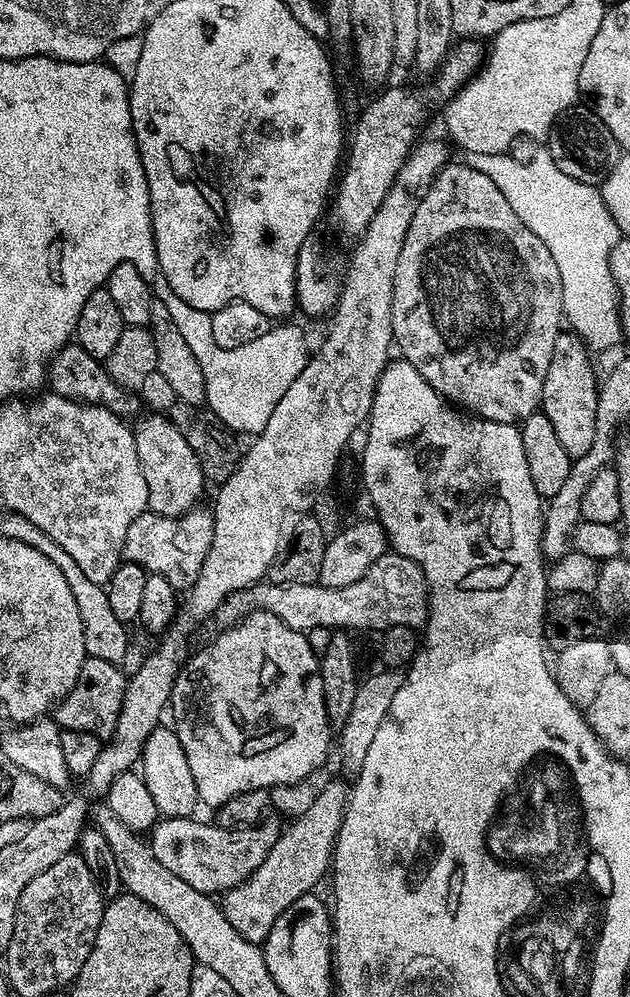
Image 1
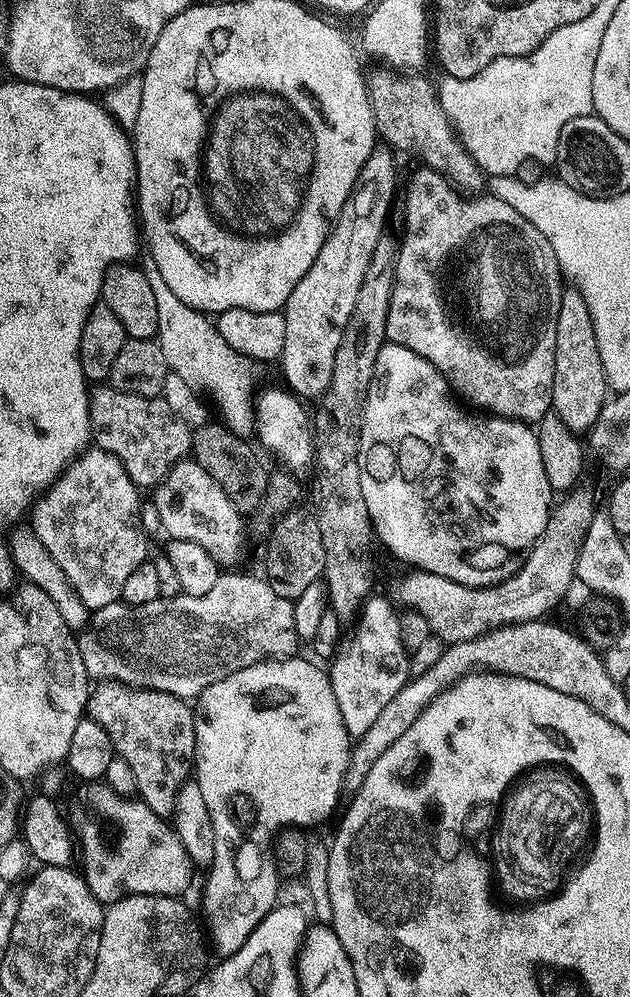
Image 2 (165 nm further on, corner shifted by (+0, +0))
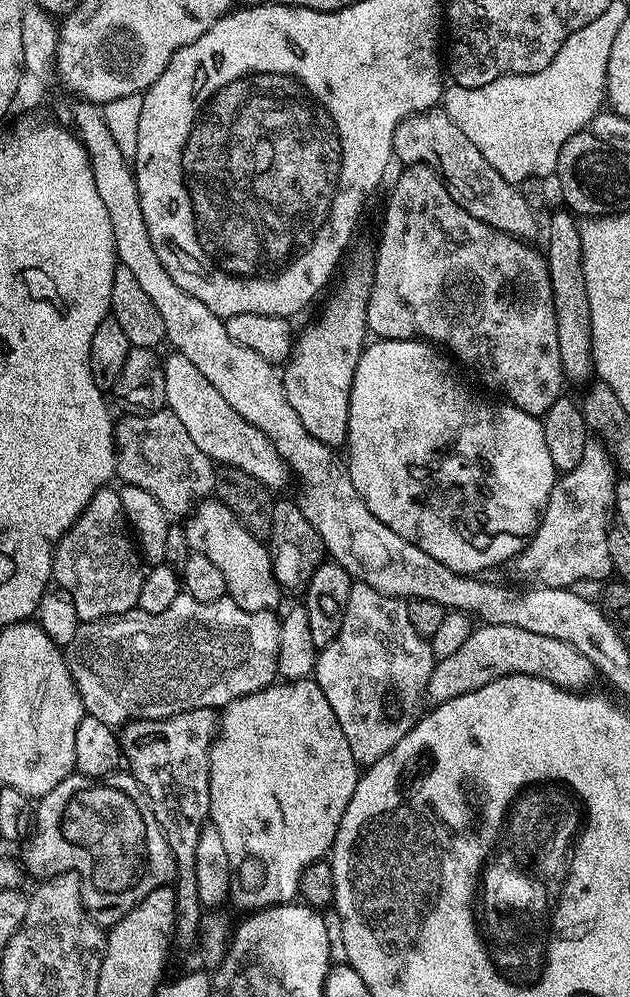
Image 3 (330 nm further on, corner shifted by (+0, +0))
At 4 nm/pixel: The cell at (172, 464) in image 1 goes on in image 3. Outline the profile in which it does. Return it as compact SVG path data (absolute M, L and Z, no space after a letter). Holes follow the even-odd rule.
M209 498L197 504L187 517L184 533L192 552L206 554L226 578L227 599L247 612L275 613L280 604L282 589L272 569L272 553L261 541L254 539L241 526L238 518L219 499Z

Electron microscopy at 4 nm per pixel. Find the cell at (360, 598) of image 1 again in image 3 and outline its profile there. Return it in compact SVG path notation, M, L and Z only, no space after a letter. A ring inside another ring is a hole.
M181 594L174 598L174 602L171 602L170 606L160 614L133 610L123 612L121 616L108 616L104 620L89 620L81 623L73 640L68 644L72 648L72 666L69 670L84 703L85 713L92 715L93 712L96 712L93 717L100 716L98 722L106 722L113 726L123 726L134 720L165 720L174 714L182 714L186 710L195 708L223 710L243 696L262 691L277 679L276 659L278 658L279 633L280 620L273 613L247 612L227 598L218 602L198 602L190 595Z

